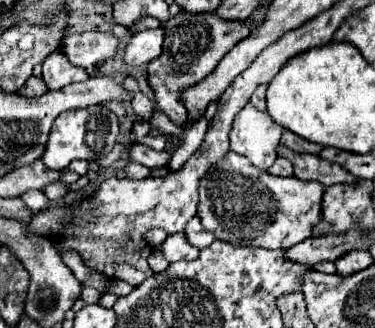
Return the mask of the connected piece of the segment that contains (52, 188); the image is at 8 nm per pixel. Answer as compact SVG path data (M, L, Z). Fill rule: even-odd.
M62 182L50 184L43 190L48 199L55 201L63 199L69 192L69 186Z

